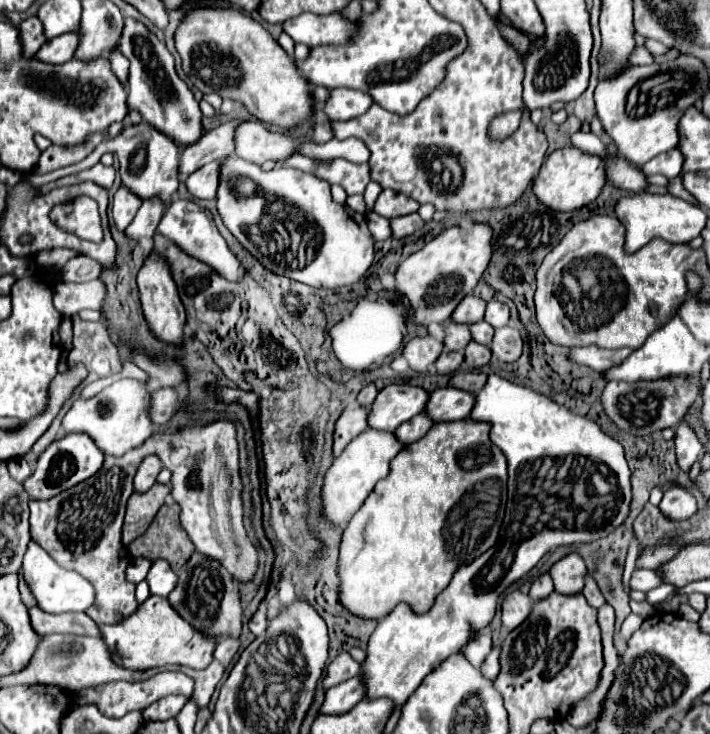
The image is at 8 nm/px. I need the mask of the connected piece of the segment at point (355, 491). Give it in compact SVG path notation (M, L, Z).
M366 429L360 433L350 445L344 449L340 457L334 459L334 465L326 473L326 481L322 487L322 501L324 513L332 523L344 525L352 519L352 515L362 507L374 485L390 473L390 461L404 449L404 443L396 439L394 433Z

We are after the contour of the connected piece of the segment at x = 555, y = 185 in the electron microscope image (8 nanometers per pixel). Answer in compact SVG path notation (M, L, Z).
M564 147L546 157L538 177L534 179L536 197L554 211L574 211L592 203L606 183L606 165L598 155L588 155L576 147Z

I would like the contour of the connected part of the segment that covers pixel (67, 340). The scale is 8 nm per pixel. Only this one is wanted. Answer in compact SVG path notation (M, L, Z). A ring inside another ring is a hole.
M68 317L62 319L62 325L60 325L60 337L62 337L62 345L66 349L72 347L72 321Z

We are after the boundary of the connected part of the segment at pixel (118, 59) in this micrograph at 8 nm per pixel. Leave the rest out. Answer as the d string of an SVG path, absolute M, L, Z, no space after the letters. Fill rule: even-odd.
M114 49L110 53L110 63L112 63L112 69L116 73L116 77L126 83L128 81L128 59L120 53L120 49Z

